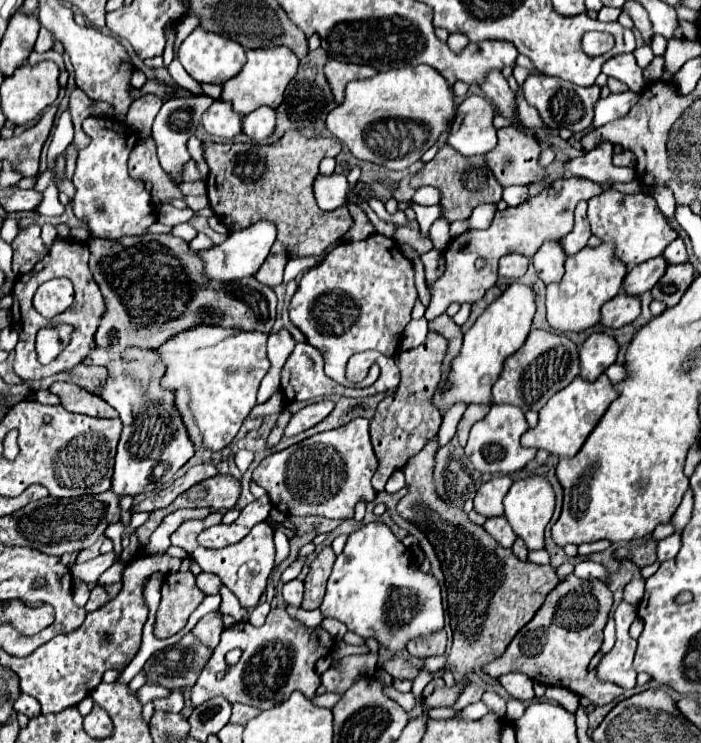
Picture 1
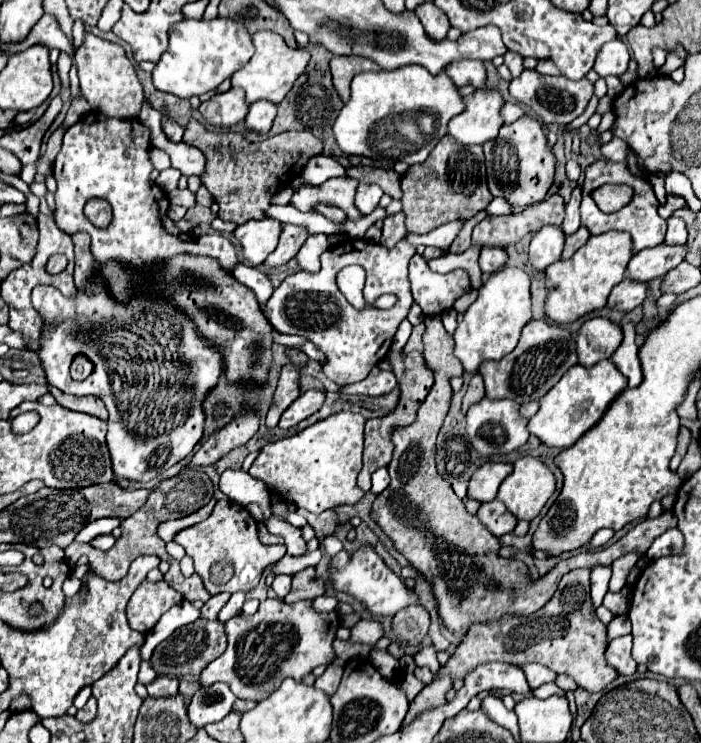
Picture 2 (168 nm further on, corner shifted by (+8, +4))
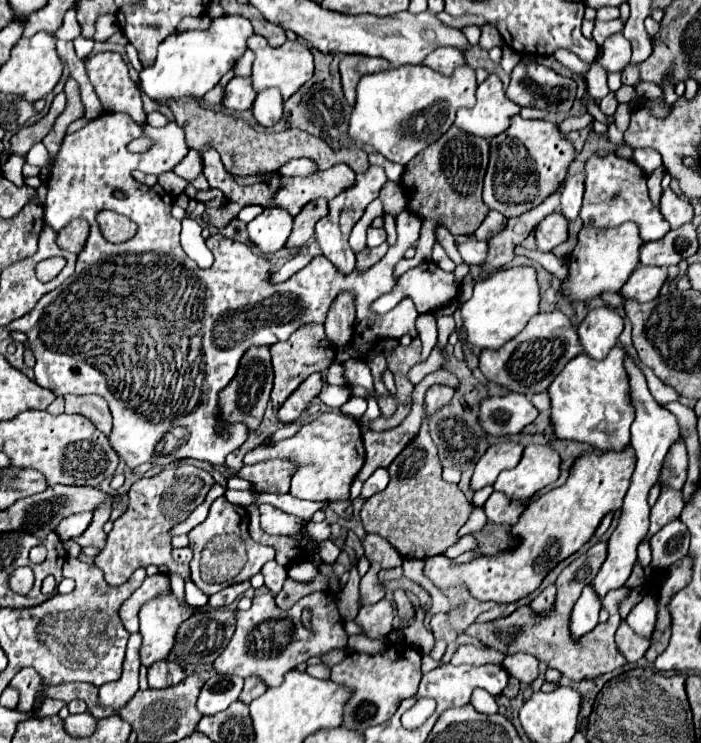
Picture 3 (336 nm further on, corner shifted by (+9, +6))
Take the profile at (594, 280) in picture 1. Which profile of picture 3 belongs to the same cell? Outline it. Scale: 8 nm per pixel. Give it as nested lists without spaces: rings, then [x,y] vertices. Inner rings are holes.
[[[624,222],[616,228],[582,228],[578,232],[578,244],[568,260],[570,274],[562,284],[564,294],[570,300],[590,300],[600,296],[604,290],[618,292],[638,266],[642,244],[640,232],[632,222]]]

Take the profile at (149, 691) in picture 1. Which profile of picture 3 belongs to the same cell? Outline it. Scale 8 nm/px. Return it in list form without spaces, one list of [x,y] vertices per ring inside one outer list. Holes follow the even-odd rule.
[[[172,592],[156,598],[158,600],[148,600],[148,604],[144,604],[144,608],[138,612],[138,632],[142,636],[140,662],[146,668],[170,654],[180,624],[192,616],[192,608],[182,604]]]

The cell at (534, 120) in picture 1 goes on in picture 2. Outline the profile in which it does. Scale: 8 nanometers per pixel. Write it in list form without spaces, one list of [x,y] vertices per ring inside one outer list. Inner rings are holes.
[[[507,51],[503,58],[513,78],[518,77],[524,70],[523,57],[515,52]]]

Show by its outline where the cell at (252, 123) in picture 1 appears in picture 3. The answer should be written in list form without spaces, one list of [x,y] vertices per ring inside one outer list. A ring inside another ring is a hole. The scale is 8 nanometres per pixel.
[[[268,88],[264,92],[258,92],[252,112],[254,112],[254,118],[258,120],[260,126],[270,128],[276,122],[280,122],[282,112],[284,112],[284,100],[282,100],[280,92],[276,88]]]

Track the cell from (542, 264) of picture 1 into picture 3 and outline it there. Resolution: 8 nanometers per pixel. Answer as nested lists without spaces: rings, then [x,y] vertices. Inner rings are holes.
[[[560,212],[548,214],[534,230],[538,250],[550,252],[554,246],[566,242],[568,238],[568,220]]]

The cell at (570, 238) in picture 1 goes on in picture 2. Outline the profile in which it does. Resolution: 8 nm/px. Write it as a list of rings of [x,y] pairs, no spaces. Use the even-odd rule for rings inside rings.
[[[579,186],[573,190],[571,194],[571,200],[567,202],[567,210],[565,210],[565,220],[561,224],[561,230],[571,236],[577,232],[577,228],[581,226],[581,220],[579,220],[579,202],[581,202],[581,190]]]

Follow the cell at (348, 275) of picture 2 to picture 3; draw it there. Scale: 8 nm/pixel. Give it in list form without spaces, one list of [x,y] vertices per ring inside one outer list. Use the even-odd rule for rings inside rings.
[[[422,262],[415,268],[404,272],[394,290],[380,296],[372,310],[376,314],[386,314],[404,298],[412,298],[418,314],[432,312],[458,296],[458,288],[454,286],[454,276],[450,272],[440,270],[434,262]]]

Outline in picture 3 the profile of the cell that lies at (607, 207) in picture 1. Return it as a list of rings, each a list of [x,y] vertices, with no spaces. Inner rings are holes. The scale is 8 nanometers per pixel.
[[[594,154],[586,162],[586,192],[580,218],[584,220],[584,226],[594,228],[610,228],[634,220],[640,226],[640,236],[644,242],[660,240],[670,230],[670,224],[660,214],[660,208],[654,206],[648,196],[644,172],[632,160],[620,158],[616,154],[608,154],[606,158]]]

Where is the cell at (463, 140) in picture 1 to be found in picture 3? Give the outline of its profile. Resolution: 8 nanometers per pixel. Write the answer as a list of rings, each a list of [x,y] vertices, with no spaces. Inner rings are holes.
[[[490,74],[476,92],[476,106],[470,110],[456,112],[456,126],[462,128],[468,134],[482,136],[482,138],[494,138],[500,132],[504,132],[510,126],[510,118],[520,112],[520,106],[512,102],[500,78],[496,74]]]

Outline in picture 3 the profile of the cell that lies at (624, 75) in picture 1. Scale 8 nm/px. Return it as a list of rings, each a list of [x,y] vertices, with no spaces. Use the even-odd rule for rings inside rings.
[[[618,32],[608,36],[608,40],[604,42],[598,62],[608,70],[608,72],[620,72],[624,68],[624,64],[630,62],[630,44],[628,40]]]

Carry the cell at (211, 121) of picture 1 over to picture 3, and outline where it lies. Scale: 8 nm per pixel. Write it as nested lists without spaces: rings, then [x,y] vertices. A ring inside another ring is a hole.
[[[236,76],[226,84],[222,106],[232,112],[242,112],[242,110],[252,108],[254,98],[256,98],[256,92],[252,88],[252,80]]]

